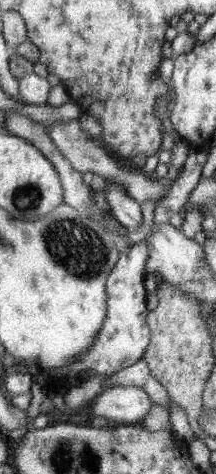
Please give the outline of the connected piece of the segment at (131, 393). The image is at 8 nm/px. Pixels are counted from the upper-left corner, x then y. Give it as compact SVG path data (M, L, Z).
M111 386L95 396L87 408L93 416L103 416L111 426L141 424L151 408L151 400L137 386Z

